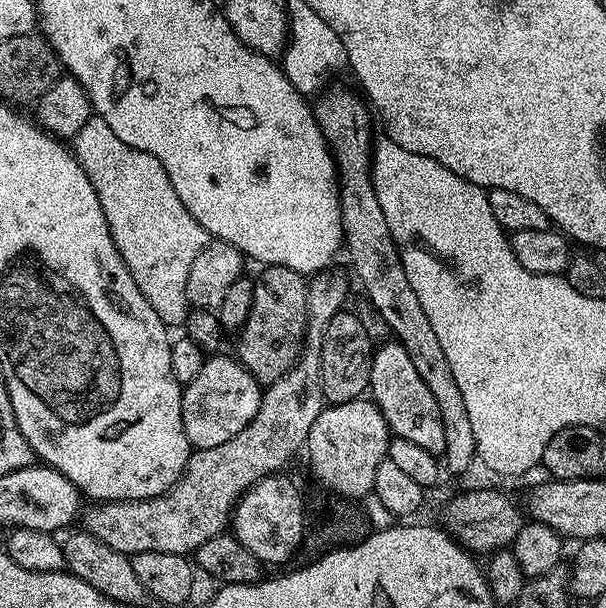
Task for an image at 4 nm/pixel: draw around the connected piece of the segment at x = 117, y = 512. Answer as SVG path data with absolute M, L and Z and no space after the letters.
M335 268L320 272L307 283L307 337L303 351L295 366L285 376L278 378L264 389L261 408L257 416L225 444L217 448L195 450L183 475L170 490L145 500L128 502L100 502L86 507L82 515L82 529L109 544L125 555L141 552L173 552L184 556L194 555L205 540L228 529L235 506L249 487L263 478L274 475L295 453L304 449L309 428L324 408L321 384L321 344L329 320L337 316L347 303L347 278Z

